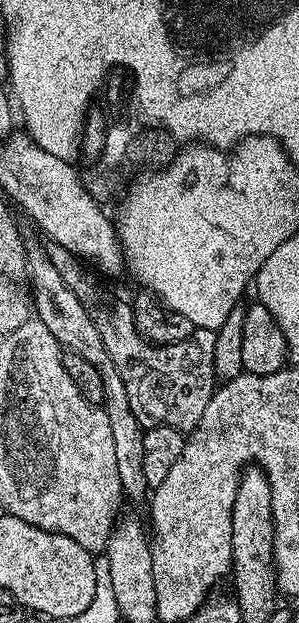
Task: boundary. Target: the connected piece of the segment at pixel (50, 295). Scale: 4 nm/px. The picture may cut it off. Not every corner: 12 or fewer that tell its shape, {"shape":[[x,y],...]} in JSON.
{"shape":[[25,237],[32,308],[58,344],[104,378],[116,470],[145,501],[144,429],[88,310],[46,244]]}

